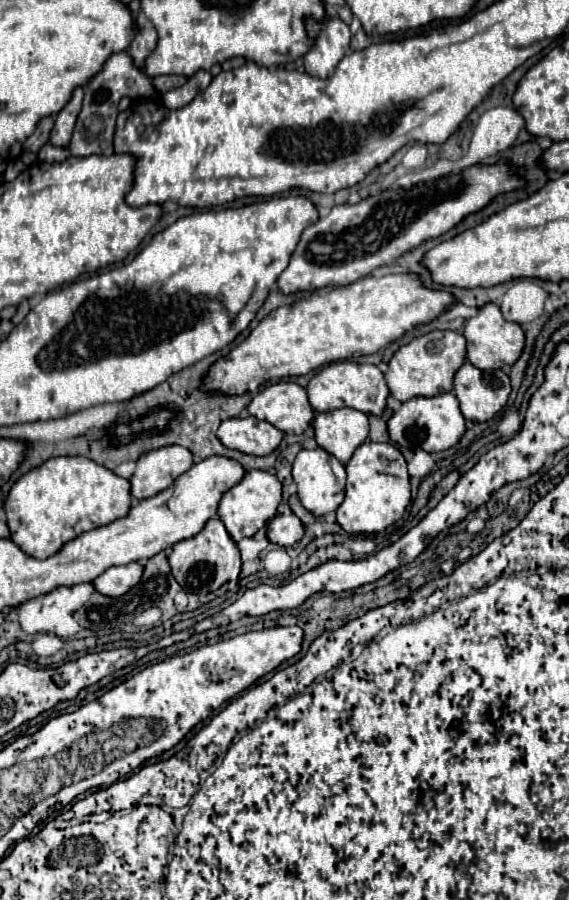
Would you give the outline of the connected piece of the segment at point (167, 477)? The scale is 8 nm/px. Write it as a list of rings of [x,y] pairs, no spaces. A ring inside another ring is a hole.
[[[178,444],[164,446],[146,452],[136,462],[136,472],[130,478],[134,498],[150,498],[166,490],[180,474],[194,464],[194,456],[188,448]]]

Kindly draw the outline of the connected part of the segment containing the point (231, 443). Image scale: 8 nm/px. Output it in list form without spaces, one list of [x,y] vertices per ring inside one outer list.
[[[248,416],[248,418],[224,420],[218,426],[216,436],[226,448],[254,456],[266,456],[278,448],[284,434],[278,428],[274,428],[270,422]]]

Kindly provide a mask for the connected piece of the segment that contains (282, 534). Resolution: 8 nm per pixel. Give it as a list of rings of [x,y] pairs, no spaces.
[[[278,514],[268,524],[268,540],[278,546],[292,546],[304,536],[304,526],[294,514]]]

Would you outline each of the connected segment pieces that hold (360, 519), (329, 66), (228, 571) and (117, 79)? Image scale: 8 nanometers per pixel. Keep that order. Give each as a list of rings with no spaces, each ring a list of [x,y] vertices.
[[[364,442],[346,464],[346,474],[346,498],[336,510],[336,520],[348,534],[382,532],[402,518],[406,506],[410,504],[410,476],[406,460],[398,448],[392,444]]]
[[[328,16],[328,20],[322,24],[306,20],[306,28],[316,42],[304,56],[304,68],[310,76],[328,78],[334,74],[342,56],[346,56],[350,46],[350,30],[338,16]]]
[[[210,518],[204,530],[194,538],[174,544],[168,552],[168,562],[178,584],[184,588],[184,592],[190,594],[208,594],[218,590],[228,581],[238,580],[242,566],[236,542],[230,538],[230,534],[218,518]]]
[[[126,52],[112,54],[108,62],[104,64],[102,72],[98,72],[88,86],[84,88],[84,106],[82,112],[76,120],[74,126],[74,136],[70,140],[70,154],[74,156],[90,156],[90,154],[104,154],[110,156],[112,150],[112,136],[114,136],[114,126],[116,126],[116,116],[118,116],[118,102],[122,96],[142,96],[150,98],[154,94],[152,80],[134,66],[132,58]]]

